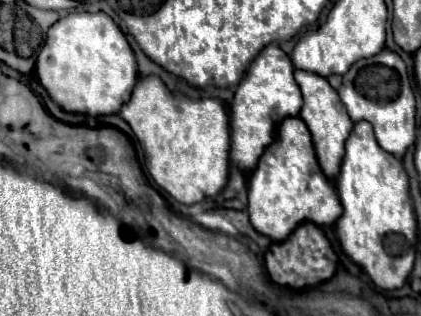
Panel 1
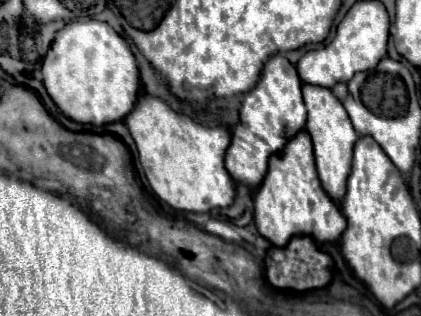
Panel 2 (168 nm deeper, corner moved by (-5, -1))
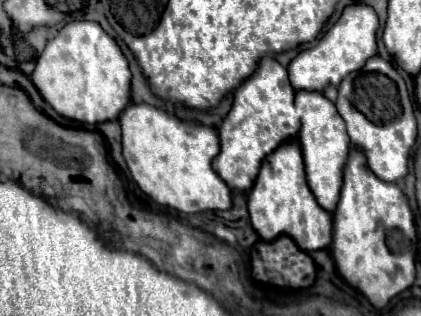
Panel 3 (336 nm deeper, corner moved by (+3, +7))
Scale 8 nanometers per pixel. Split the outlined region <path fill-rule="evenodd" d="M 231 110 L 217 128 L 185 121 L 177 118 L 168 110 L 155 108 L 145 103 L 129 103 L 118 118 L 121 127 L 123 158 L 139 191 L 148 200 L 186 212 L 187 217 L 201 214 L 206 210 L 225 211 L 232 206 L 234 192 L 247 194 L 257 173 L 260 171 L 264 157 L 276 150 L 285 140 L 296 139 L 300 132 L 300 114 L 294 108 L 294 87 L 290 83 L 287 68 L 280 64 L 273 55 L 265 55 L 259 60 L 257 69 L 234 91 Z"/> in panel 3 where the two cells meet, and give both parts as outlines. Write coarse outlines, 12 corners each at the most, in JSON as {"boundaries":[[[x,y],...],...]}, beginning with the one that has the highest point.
{"boundaries":[[[259,60],[216,128],[212,168],[247,194],[264,157],[298,141],[287,68]],[[129,103],[123,158],[148,200],[225,211],[217,129]]]}

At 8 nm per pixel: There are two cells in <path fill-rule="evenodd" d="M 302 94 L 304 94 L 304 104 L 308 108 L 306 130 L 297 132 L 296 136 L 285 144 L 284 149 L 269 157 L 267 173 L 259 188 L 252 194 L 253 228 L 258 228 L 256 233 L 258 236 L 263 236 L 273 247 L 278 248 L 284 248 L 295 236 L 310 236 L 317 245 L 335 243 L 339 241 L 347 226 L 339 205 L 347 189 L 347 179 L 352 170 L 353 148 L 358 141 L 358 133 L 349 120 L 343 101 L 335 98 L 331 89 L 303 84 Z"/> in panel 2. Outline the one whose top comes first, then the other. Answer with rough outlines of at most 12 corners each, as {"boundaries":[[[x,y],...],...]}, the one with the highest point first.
{"boundaries":[[[303,84],[318,178],[340,205],[358,133],[331,89]],[[306,130],[269,157],[253,228],[273,247],[339,241]]]}

